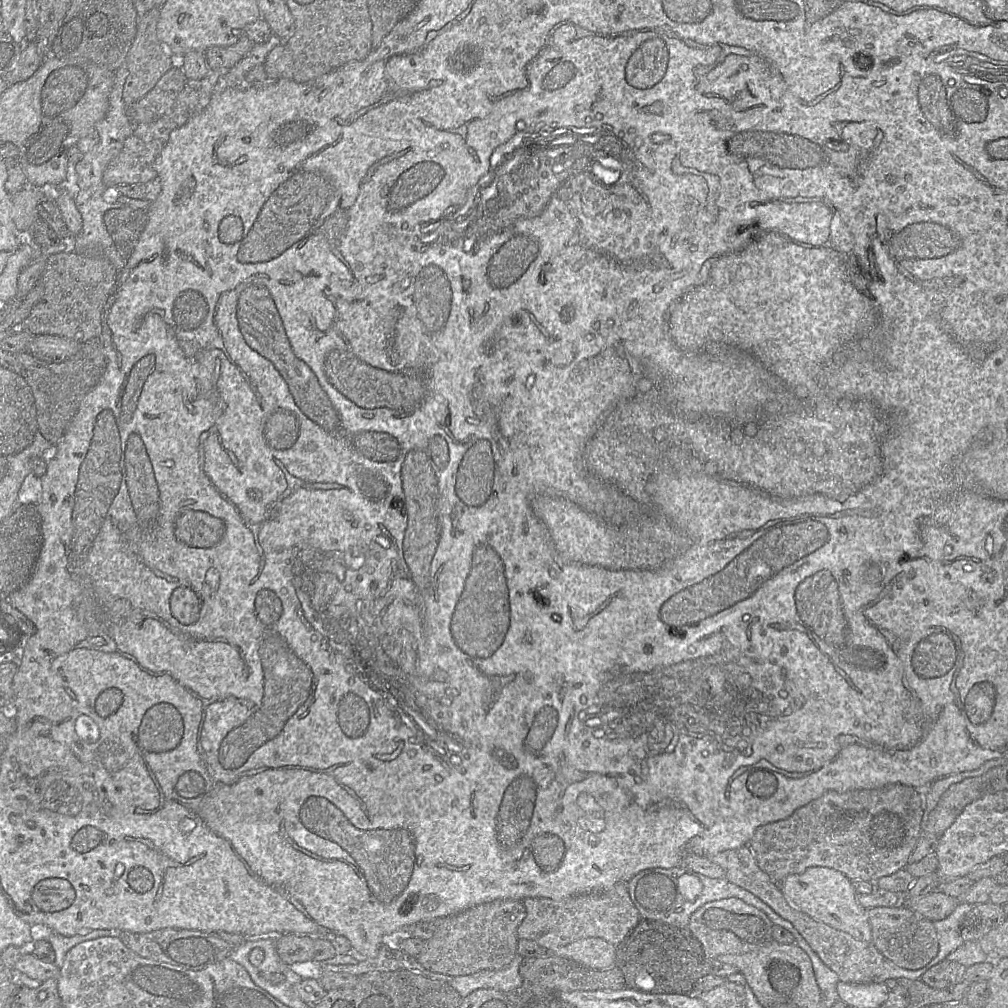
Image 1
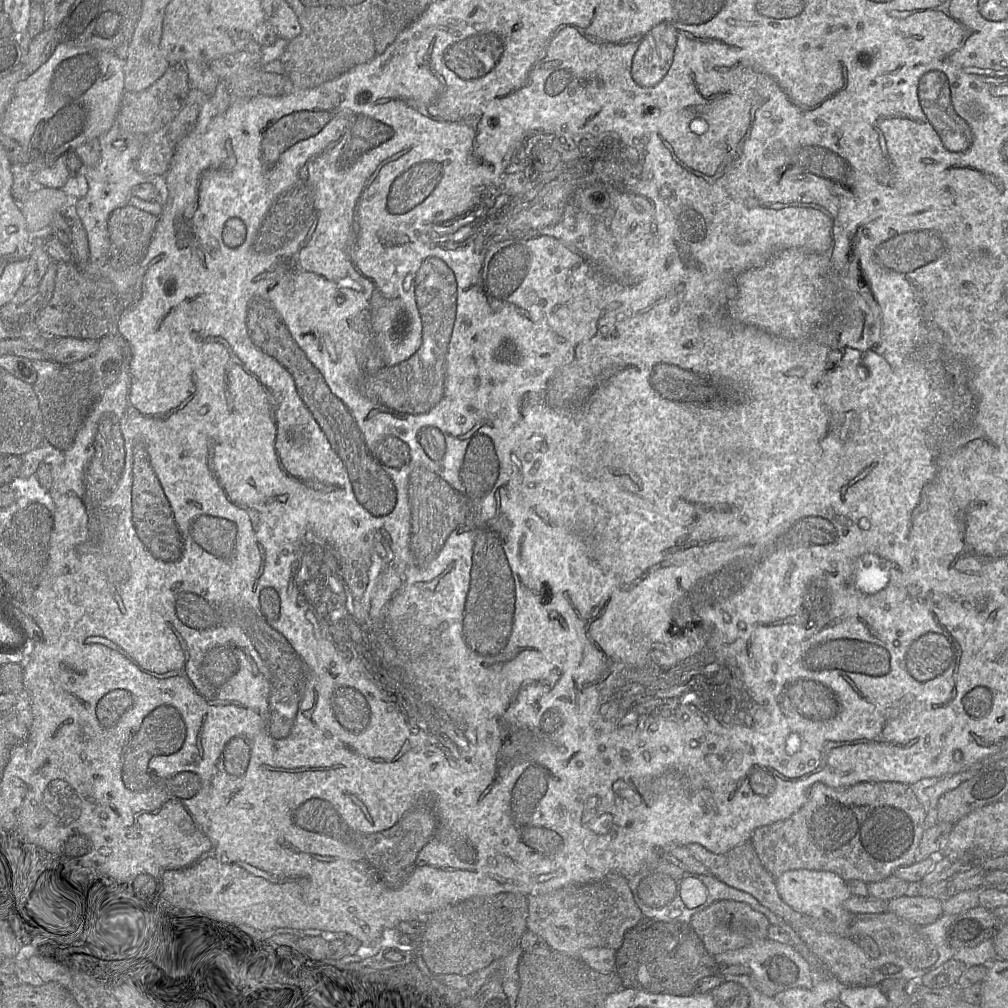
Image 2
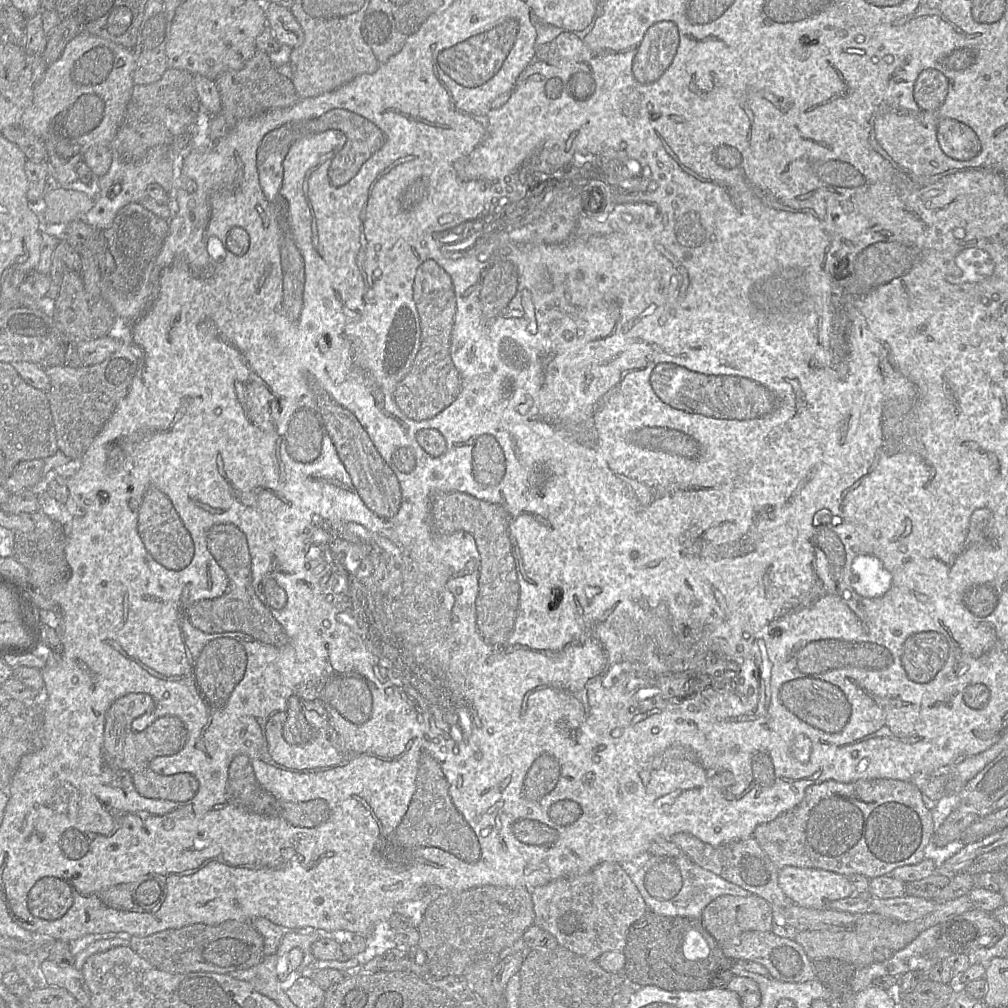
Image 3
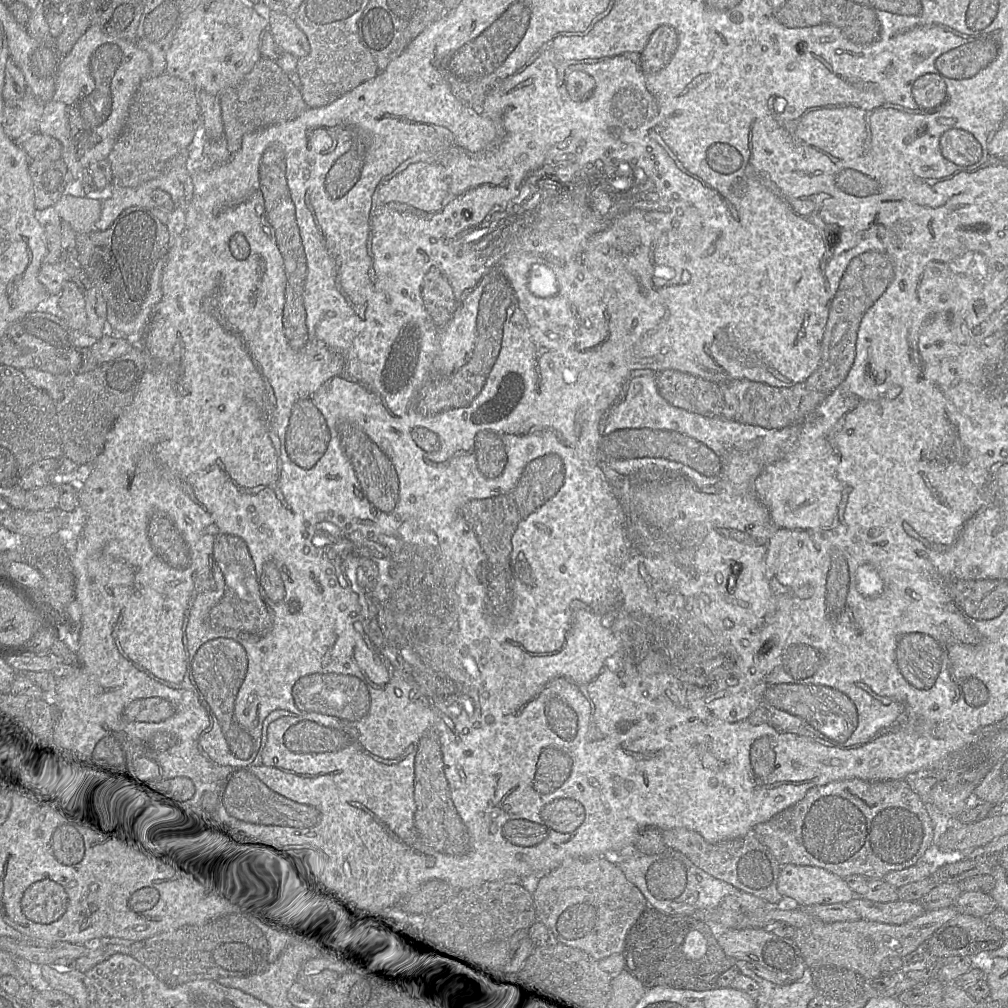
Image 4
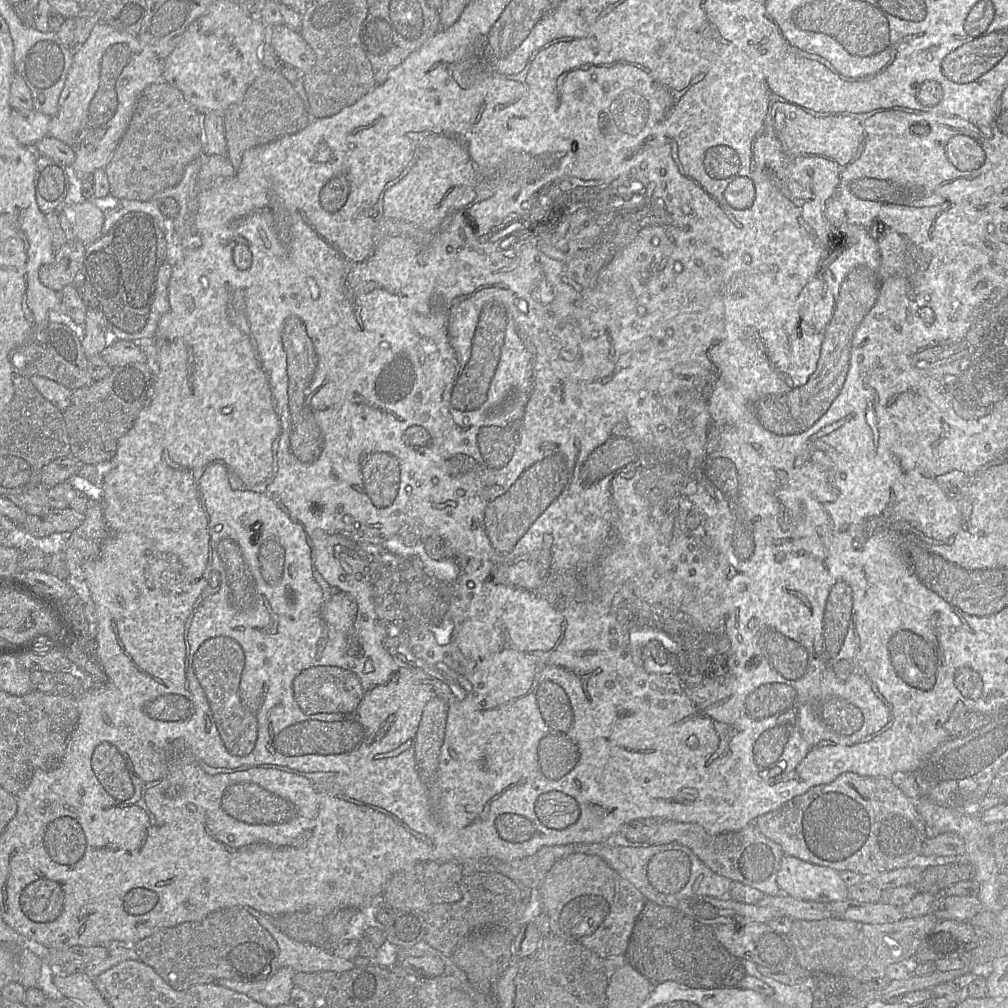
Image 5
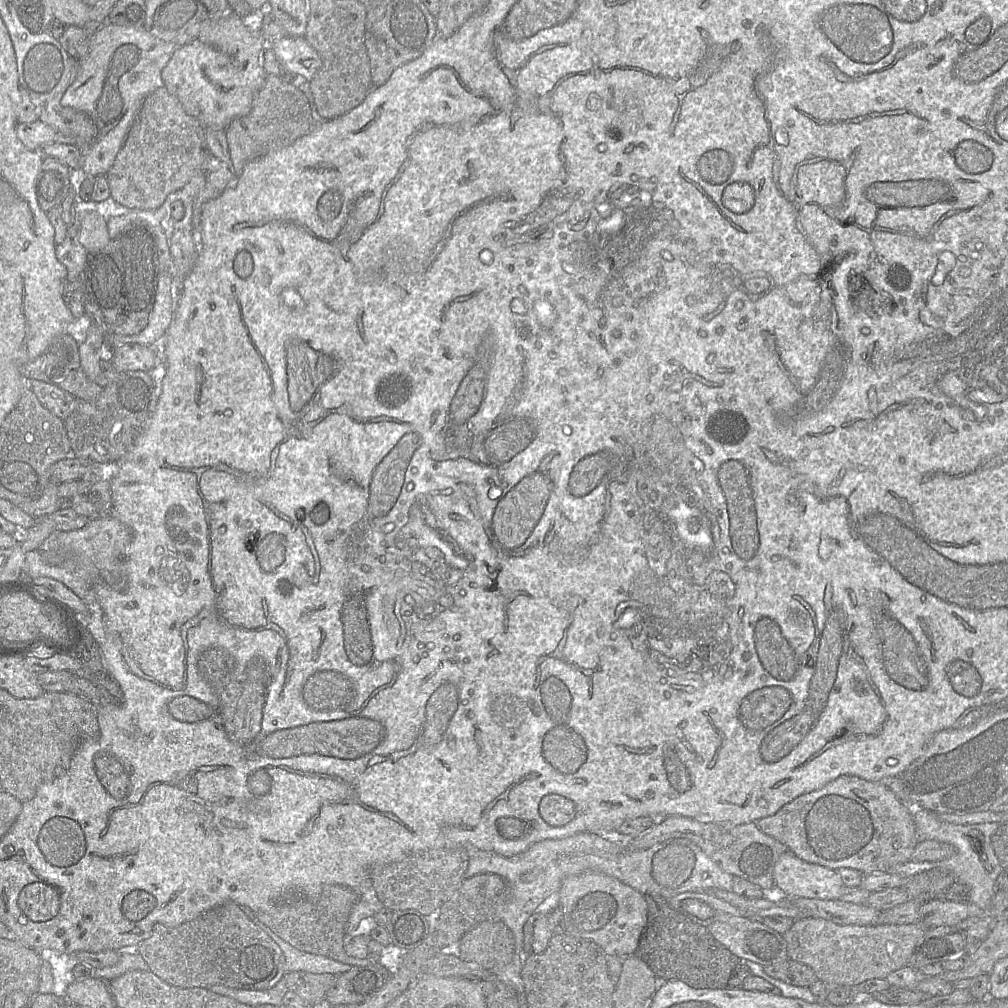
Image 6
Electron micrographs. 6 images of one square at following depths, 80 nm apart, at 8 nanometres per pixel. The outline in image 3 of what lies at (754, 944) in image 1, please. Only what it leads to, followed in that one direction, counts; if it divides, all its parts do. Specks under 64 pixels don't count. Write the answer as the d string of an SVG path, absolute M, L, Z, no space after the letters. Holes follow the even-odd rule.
M724 895L708 904L700 918L704 928L722 946L747 931L769 932L776 920L775 908L757 895Z

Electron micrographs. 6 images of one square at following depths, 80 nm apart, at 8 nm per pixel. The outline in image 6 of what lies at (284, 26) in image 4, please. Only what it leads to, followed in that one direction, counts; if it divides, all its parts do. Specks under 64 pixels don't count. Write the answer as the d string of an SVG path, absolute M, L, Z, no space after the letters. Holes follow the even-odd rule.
M285 35L273 43L273 50L282 67L310 81L322 65L317 51L305 37Z

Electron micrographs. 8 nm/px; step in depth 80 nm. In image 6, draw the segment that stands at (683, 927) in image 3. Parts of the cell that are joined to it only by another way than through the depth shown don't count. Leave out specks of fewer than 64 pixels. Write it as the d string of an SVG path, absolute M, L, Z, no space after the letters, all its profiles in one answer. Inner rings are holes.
M658 894L644 895L647 924L635 955L644 961L660 983L679 981L695 989L726 989L740 958L732 954L709 933L705 926L693 923L669 907Z

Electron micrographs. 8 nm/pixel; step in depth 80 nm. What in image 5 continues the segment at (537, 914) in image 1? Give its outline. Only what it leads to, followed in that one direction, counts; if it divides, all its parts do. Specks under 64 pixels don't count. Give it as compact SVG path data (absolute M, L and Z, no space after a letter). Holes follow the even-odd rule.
M573 853L556 862L546 874L541 884L540 895L542 901L542 912L548 916L551 929L553 930L555 936L565 939L566 941L582 945L591 950L592 952L596 953L601 959L606 959L615 956L624 956L627 950L628 941L635 921L643 910L643 907L646 903L645 897L632 883L621 877L616 871L609 867L600 857L585 853Z

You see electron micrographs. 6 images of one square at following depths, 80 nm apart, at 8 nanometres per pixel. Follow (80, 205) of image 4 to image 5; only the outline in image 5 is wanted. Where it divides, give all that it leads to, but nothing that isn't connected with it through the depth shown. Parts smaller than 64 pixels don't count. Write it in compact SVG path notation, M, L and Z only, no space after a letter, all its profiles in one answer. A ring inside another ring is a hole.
M92 202L67 206L67 217L73 226L73 232L83 245L99 239L104 223L104 213Z

